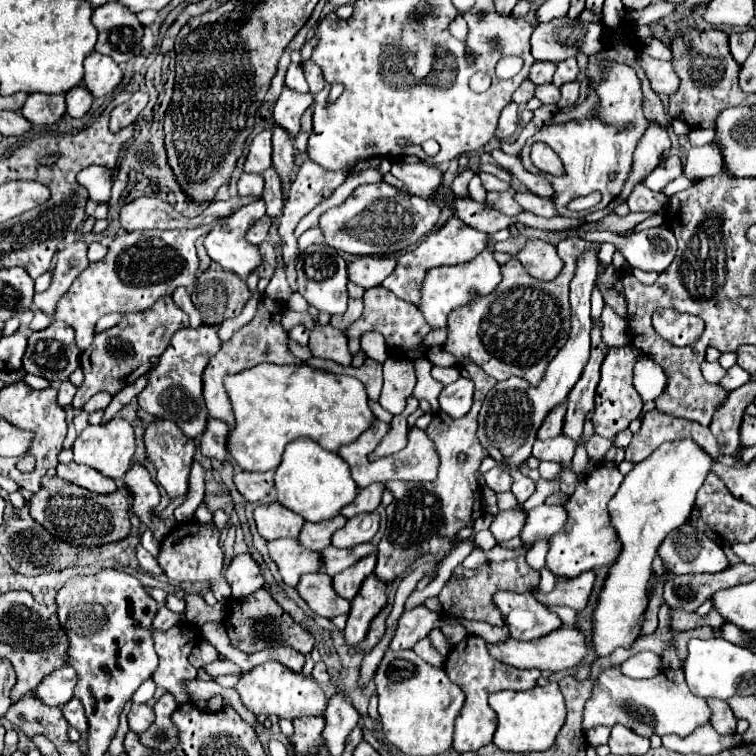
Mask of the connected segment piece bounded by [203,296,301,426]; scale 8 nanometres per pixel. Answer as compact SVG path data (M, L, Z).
M261 296L259 300L259 310L255 314L255 318L243 326L241 330L237 330L227 342L221 344L221 350L209 360L207 368L203 370L203 398L205 398L205 406L209 410L209 416L225 420L229 426L233 426L233 410L231 410L231 402L223 385L223 378L227 374L237 374L241 370L247 370L259 362L273 362L273 364L301 364L301 360L297 360L289 348L287 348L287 332L281 328L281 318L285 314L285 306Z

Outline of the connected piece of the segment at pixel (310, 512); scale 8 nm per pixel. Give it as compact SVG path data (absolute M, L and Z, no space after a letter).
M293 440L285 448L283 460L275 470L275 490L279 504L303 516L307 522L321 522L337 516L341 508L357 496L349 464L345 464L345 460L341 460L335 452L321 450L321 446L313 444L313 440Z

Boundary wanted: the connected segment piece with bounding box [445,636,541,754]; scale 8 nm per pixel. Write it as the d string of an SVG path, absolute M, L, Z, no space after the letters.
M467 636L457 646L451 648L445 660L445 672L449 680L465 692L465 704L455 720L457 730L453 738L453 750L459 754L483 748L483 744L489 744L493 740L497 716L493 708L487 704L489 694L499 690L529 690L535 686L535 680L541 676L539 670L517 670L509 664L501 664L499 660L493 660L487 652L487 642L479 636Z

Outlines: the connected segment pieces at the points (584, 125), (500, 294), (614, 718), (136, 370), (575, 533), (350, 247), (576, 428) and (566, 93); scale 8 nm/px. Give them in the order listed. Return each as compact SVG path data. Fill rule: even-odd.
M603 60L601 68L603 68L603 78L595 90L599 96L599 102L601 102L597 116L583 118L583 120L571 120L571 122L555 124L555 126L545 126L525 142L525 146L519 154L523 166L533 174L539 172L529 158L533 142L549 144L549 148L553 148L553 152L561 158L561 162L567 170L567 176L555 178L551 174L543 174L555 188L553 204L557 206L559 216L579 216L579 213L567 208L575 196L585 196L585 194L599 191L602 200L593 208L594 211L604 209L615 199L627 180L627 174L631 171L637 140L641 138L641 132L645 132L647 118L643 116L643 110L641 110L643 96L641 96L641 86L639 86L639 78L637 78L635 70L627 64L609 62L609 60ZM609 172L614 172L614 180L609 179Z
M567 238L557 244L563 270L553 282L531 278L517 258L501 266L503 280L495 292L473 298L471 304L453 310L447 318L447 340L443 348L457 358L457 364L475 362L495 380L519 376L529 384L539 384L545 368L555 358L569 336L569 282L577 256L589 246L587 240Z
M617 668L603 670L591 690L591 698L585 704L585 718L583 728L589 730L593 726L605 724L625 724L629 730L633 730L639 736L665 736L665 734L677 734L687 736L697 726L709 722L709 706L703 698L695 696L689 686L685 684L685 676L679 670L663 670L653 678L647 680L633 680L623 676Z
M159 298L151 308L143 310L143 312L127 314L117 326L103 330L95 336L91 347L83 351L80 358L85 382L75 394L75 400L72 402L73 408L82 409L83 404L97 392L109 392L111 396L119 394L125 386L133 384L137 376L147 372L151 356L161 356L165 352L165 348L169 346L171 336L179 328L189 326L187 314L175 302L169 302L165 306L167 308L163 312L163 298Z
M603 464L587 478L581 478L577 490L565 504L565 510L569 512L569 520L565 528L549 538L547 568L555 576L573 578L585 570L609 566L613 564L613 560L617 560L621 552L621 542L617 540L617 534L611 528L607 504L615 496L621 480L623 480L623 474L617 468L605 468Z
M387 182L359 186L341 206L327 210L321 216L319 228L323 230L325 242L353 256L391 256L419 244L439 222L441 208L409 192L401 192Z
M597 320L597 322L593 322L593 330L591 330L589 364L585 366L579 382L575 384L571 394L567 396L567 416L565 416L563 434L573 440L581 438L585 414L591 412L595 406L595 388L599 384L599 368L605 358L605 352L607 352L607 346L601 338L601 320Z
M569 82L569 84L563 84L561 86L561 100L557 102L559 108L567 108L567 106L573 106L579 98L579 82Z

